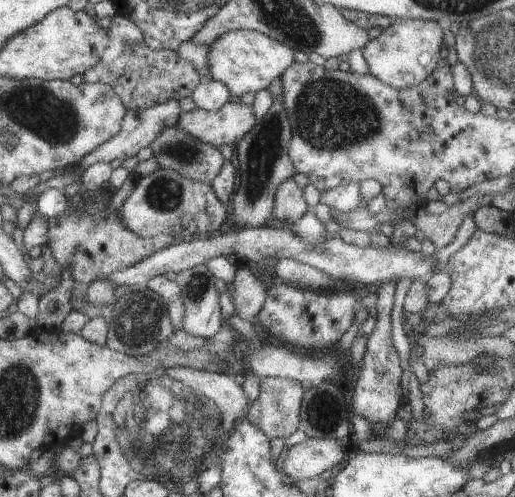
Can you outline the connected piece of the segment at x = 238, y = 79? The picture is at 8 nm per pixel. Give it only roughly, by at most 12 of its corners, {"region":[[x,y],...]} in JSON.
{"region":[[228,30],[208,71],[237,100],[267,88],[294,61],[264,34]]}

